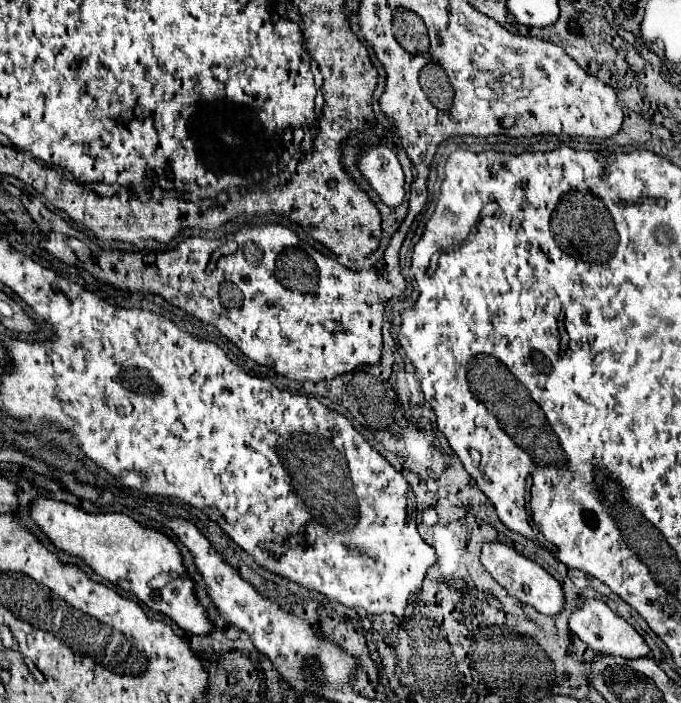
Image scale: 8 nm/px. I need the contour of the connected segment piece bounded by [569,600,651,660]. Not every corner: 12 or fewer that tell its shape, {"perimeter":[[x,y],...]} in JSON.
{"perimeter":[[601,600],[569,618],[597,654],[651,658],[639,632]]}

